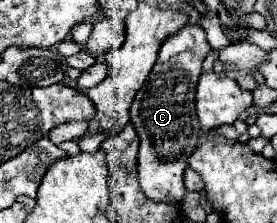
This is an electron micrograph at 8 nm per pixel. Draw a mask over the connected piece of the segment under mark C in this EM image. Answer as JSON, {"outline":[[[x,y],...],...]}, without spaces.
{"outline":[[[185,25],[175,31],[175,35],[163,41],[157,63],[131,105],[131,125],[141,141],[137,159],[139,185],[147,199],[155,203],[181,205],[185,199],[187,189],[183,183],[183,173],[189,167],[189,155],[199,145],[201,133],[195,117],[195,87],[209,49],[205,31],[199,25]]]}

